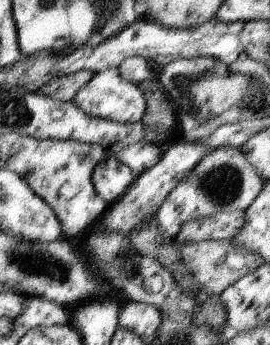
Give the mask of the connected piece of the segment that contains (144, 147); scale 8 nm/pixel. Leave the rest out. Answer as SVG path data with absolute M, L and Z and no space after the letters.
M142 141L120 149L115 156L138 175L155 166L161 160L163 150L158 144Z

